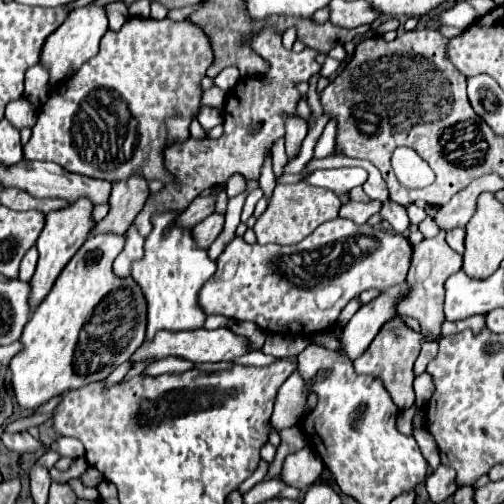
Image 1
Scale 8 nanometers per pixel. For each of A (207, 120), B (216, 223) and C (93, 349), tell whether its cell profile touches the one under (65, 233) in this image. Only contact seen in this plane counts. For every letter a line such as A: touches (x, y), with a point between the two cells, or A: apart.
A: apart
B: apart
C: touches (59, 274)

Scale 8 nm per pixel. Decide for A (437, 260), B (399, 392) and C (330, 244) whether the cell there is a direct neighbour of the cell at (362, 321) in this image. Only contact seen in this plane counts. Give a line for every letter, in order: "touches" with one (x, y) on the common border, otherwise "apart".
A: touches (402, 298)
B: touches (375, 336)
C: touches (393, 284)

